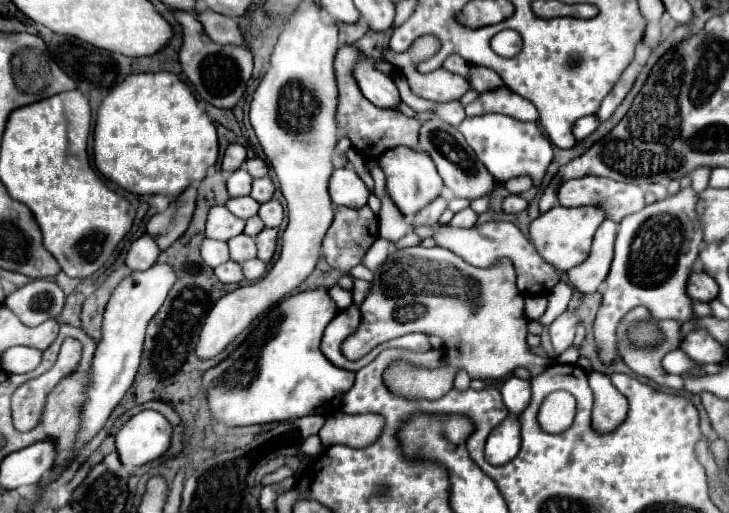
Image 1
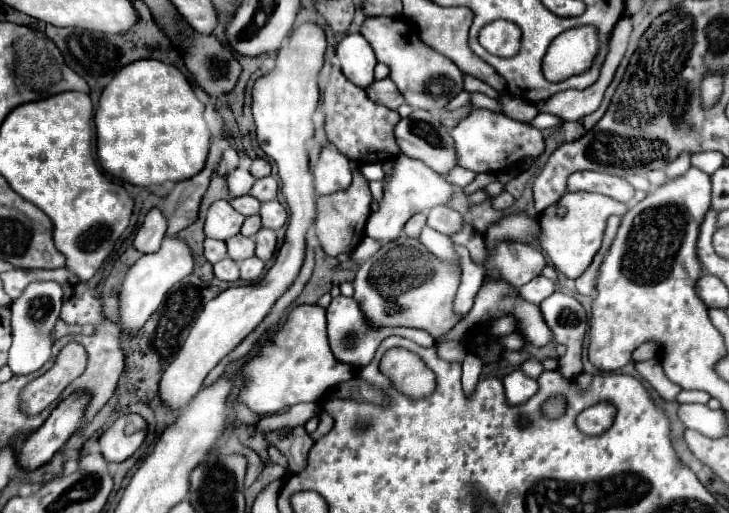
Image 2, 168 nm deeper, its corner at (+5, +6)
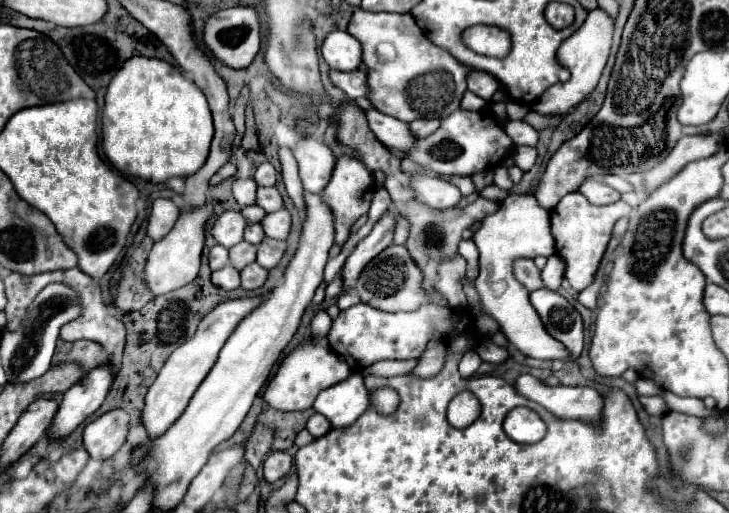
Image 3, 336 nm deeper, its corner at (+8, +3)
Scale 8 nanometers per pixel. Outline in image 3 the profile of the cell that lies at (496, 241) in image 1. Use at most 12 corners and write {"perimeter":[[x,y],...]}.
{"perimeter":[[533,260],[515,262],[515,278],[527,290],[543,288],[541,270]]}

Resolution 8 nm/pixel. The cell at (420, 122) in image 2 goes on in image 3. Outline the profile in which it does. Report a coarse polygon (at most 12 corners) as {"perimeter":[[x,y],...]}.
{"perimeter":[[375,108],[369,128],[385,146],[407,152],[415,138],[405,122]]}

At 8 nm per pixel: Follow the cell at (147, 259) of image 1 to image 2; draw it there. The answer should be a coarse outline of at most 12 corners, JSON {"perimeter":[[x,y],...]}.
{"perimeter":[[154,207],[134,237],[134,249],[156,253],[166,219]]}

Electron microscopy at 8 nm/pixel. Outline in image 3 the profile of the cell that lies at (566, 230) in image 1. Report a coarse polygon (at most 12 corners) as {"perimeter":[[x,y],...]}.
{"perimeter":[[581,192],[551,212],[565,278],[581,292],[631,206],[593,206]]}

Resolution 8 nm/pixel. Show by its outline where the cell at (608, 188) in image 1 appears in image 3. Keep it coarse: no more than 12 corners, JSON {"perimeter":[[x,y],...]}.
{"perimeter":[[587,178],[579,192],[591,204],[611,204],[619,192]]}

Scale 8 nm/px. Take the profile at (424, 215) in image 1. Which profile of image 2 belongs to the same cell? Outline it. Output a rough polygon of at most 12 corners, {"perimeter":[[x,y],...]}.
{"perimeter":[[416,213],[404,225],[404,233],[418,237],[426,225],[426,213]]}

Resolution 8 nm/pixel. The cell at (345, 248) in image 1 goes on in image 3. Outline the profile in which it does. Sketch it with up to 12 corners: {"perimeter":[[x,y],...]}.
{"perimeter":[[339,156],[325,202],[335,216],[335,242],[367,214],[373,172],[357,156]]}

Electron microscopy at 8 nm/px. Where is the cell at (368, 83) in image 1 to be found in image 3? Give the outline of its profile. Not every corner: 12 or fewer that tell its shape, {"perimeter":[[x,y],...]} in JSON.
{"perimeter":[[333,30],[321,56],[331,68],[351,72],[361,64],[361,44]]}

